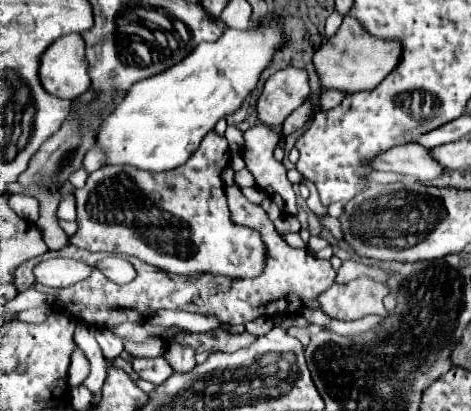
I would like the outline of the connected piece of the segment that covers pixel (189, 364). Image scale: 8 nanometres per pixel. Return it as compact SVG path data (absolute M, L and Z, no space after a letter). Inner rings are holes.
M171 344L163 356L173 370L179 373L185 373L196 365L193 348L183 348L181 344Z

